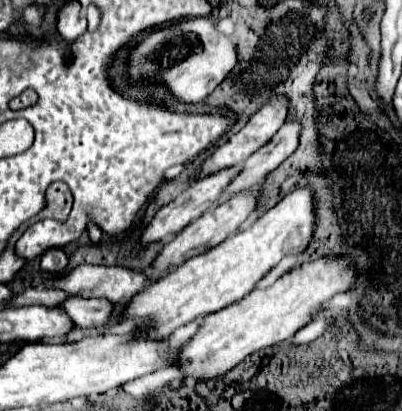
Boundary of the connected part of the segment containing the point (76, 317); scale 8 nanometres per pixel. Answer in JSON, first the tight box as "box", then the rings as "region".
{"box":[58,298,112,326],"region":[[[66,298],[58,304],[76,326],[94,326],[104,324],[112,314],[112,304],[108,300],[86,300],[86,298]]]}

